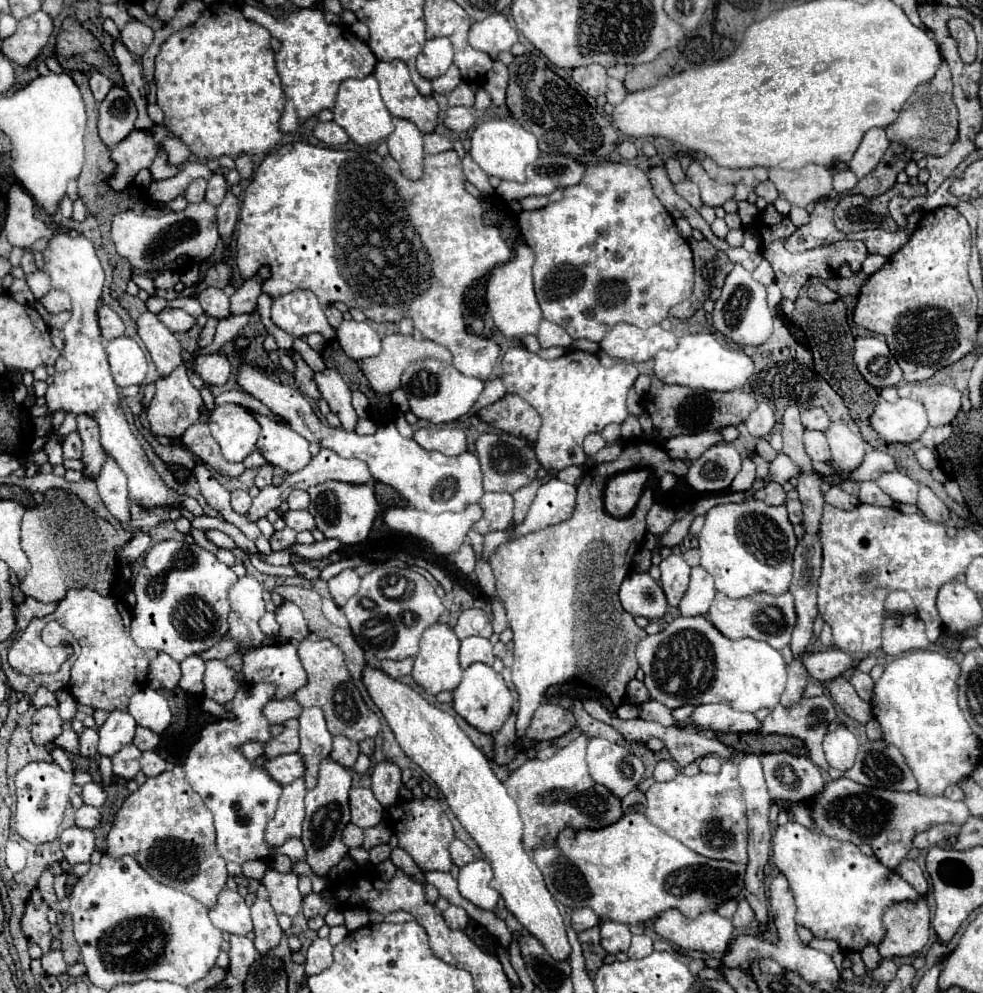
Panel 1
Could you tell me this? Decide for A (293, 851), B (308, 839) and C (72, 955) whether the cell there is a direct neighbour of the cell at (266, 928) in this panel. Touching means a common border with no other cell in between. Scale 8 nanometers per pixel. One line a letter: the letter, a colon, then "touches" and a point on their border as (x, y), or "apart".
A: apart
B: apart
C: apart

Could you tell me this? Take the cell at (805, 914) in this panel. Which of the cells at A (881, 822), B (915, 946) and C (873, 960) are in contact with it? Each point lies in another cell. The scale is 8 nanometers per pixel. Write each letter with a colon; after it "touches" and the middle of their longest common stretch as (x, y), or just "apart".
A: touches (835, 838)
B: touches (885, 913)
C: touches (868, 946)

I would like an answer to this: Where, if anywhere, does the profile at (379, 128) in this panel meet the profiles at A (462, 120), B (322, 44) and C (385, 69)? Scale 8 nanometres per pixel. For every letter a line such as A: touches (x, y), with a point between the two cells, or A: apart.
A: apart
B: touches (344, 80)
C: touches (381, 96)

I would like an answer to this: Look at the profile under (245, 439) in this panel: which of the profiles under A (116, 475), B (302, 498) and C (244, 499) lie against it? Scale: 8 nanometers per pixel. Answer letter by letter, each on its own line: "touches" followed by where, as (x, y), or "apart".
A: apart
B: apart
C: apart

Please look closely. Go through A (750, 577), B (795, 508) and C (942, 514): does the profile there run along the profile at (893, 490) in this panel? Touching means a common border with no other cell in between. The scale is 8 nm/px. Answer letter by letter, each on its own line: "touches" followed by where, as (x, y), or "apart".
A: apart
B: apart
C: touches (917, 494)

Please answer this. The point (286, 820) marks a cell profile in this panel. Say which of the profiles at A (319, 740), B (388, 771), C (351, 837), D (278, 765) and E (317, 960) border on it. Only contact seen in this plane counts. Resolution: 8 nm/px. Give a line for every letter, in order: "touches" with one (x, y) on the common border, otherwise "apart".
A: touches (304, 783)
B: apart
C: apart
D: touches (293, 780)
E: apart

